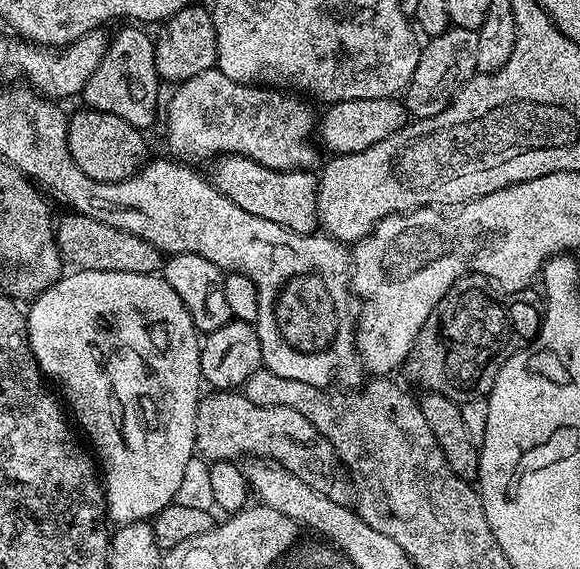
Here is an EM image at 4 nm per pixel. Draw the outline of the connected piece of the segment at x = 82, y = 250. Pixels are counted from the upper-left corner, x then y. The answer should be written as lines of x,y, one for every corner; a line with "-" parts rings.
67,213
59,216
54,227
56,244
60,250
61,260
65,264
73,263
73,268
81,271
109,271
110,273
146,273
155,275
162,267
162,252
150,241
142,241
142,237
134,237
126,229
114,229
114,225
106,225
102,221
94,221
94,217

